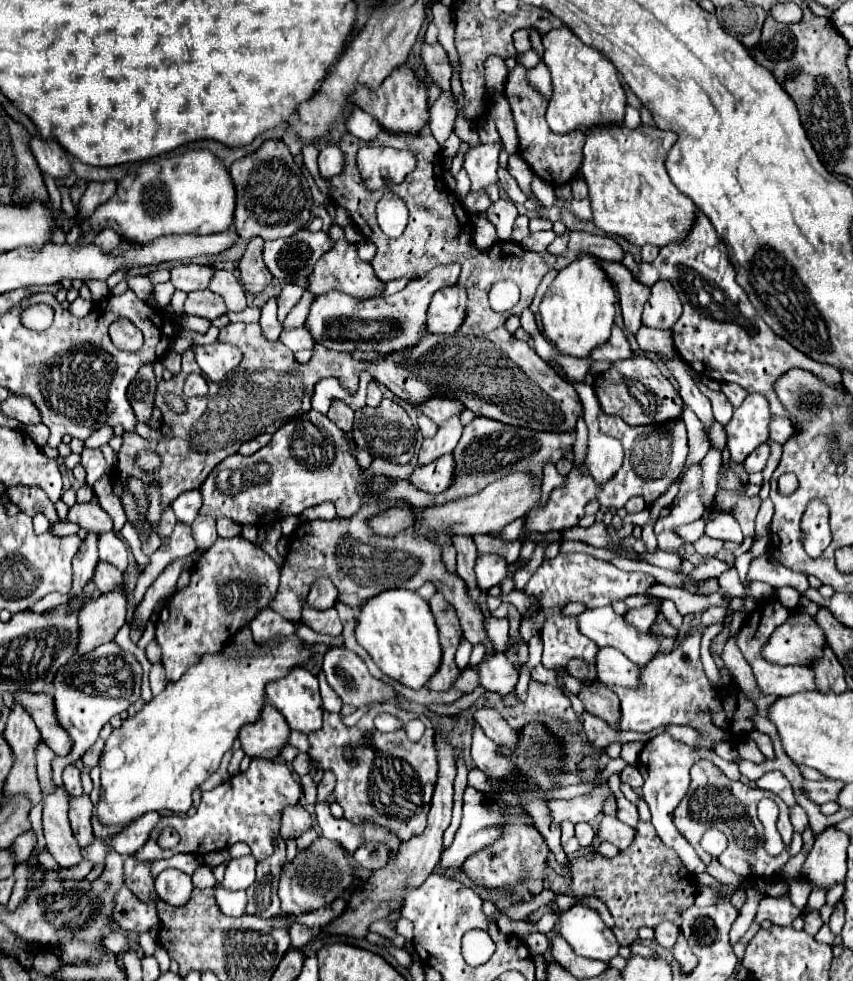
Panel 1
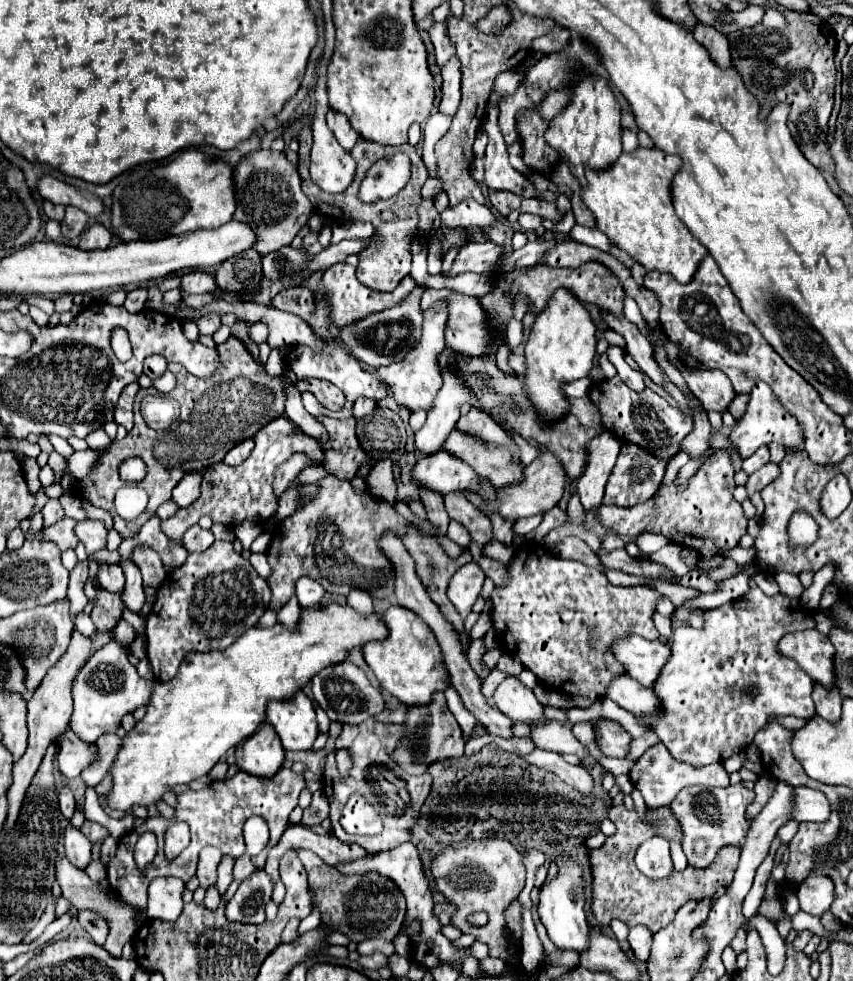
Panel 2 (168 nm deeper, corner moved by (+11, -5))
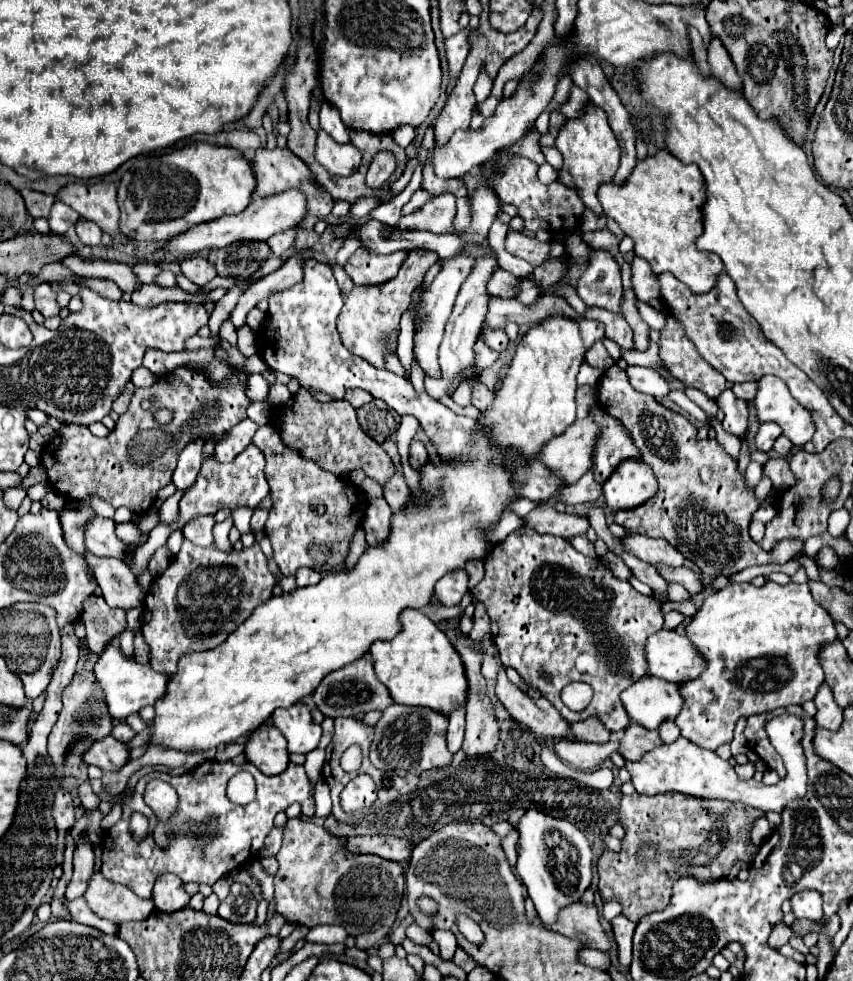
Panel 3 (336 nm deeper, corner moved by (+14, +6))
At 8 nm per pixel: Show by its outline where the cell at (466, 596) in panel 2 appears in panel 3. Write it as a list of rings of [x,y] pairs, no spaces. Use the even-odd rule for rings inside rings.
[[[464,568],[448,572],[436,582],[434,590],[444,606],[458,604],[464,598],[464,594],[468,594],[468,572]]]

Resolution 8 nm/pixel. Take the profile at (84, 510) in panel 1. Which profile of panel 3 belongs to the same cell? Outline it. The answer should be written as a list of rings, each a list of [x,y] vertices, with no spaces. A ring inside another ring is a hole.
[[[94,516],[94,518],[88,520],[84,532],[86,532],[84,542],[86,542],[88,552],[92,552],[96,556],[122,558],[122,554],[126,550],[126,544],[120,542],[114,534],[114,520]]]

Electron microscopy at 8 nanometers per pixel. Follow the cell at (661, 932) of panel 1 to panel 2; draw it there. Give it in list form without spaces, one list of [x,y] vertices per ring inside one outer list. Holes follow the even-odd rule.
[[[637,925],[633,929],[629,929],[629,945],[637,957],[637,961],[647,961],[649,959],[649,951],[651,951],[651,939],[653,939],[653,933],[643,927],[643,925]]]

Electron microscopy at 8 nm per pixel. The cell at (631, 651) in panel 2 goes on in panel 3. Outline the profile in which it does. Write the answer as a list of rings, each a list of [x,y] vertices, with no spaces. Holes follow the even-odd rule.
[[[660,630],[646,642],[646,668],[650,676],[668,682],[682,682],[696,678],[704,670],[704,658],[684,634],[676,630]]]

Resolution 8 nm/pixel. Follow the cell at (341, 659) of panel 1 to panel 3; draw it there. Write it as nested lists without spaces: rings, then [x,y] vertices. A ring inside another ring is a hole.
[[[358,658],[358,660],[342,666],[340,670],[326,674],[322,678],[322,682],[318,684],[318,688],[314,690],[314,702],[324,716],[330,716],[330,718],[338,718],[338,716],[360,718],[370,710],[388,708],[392,704],[392,696],[390,696],[388,688],[376,678],[372,662],[366,660],[366,658]]]

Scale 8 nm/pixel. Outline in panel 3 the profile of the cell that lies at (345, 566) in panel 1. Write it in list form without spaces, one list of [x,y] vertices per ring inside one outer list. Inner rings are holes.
[[[272,424],[258,428],[254,444],[266,456],[264,474],[270,484],[274,506],[270,508],[264,532],[274,548],[274,560],[280,566],[280,572],[292,576],[302,566],[308,566],[322,576],[340,572],[358,528],[356,522],[362,522],[364,518],[364,492],[350,482],[332,476],[332,472],[322,470],[314,460],[300,456],[298,450],[286,446]]]

